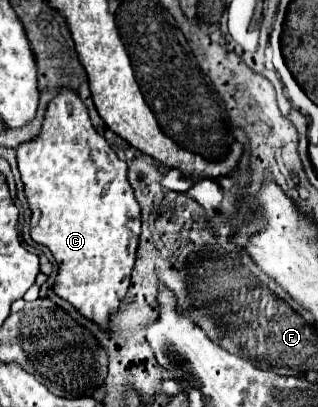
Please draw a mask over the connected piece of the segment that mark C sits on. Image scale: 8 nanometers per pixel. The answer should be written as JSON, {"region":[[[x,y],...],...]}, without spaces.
{"region":[[[61,88],[61,92],[47,104],[41,132],[37,138],[19,144],[17,164],[31,208],[31,238],[47,246],[59,264],[59,274],[53,286],[55,294],[71,302],[85,318],[107,328],[109,314],[119,308],[119,302],[129,288],[141,234],[141,206],[127,180],[127,164],[117,158],[105,136],[91,124],[83,100],[77,90],[71,88]]]}

